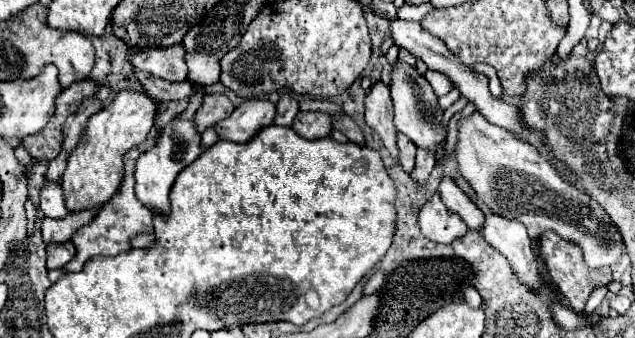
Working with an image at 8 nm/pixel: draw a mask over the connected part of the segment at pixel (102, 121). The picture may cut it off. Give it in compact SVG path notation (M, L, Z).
M128 89L118 91L110 105L106 105L88 119L78 145L68 157L68 165L62 175L62 187L68 211L80 211L104 205L114 197L124 177L122 155L128 149L138 147L140 143L146 141L150 129L154 127L154 119L156 119L156 103L146 93Z

